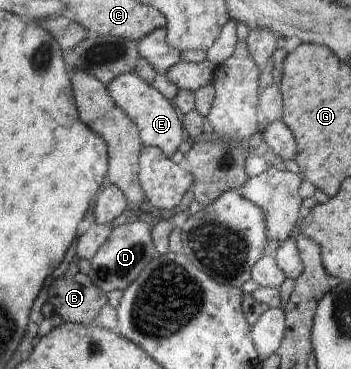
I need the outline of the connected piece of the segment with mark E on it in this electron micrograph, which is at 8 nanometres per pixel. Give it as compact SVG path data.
M135 72L117 77L109 86L113 100L137 123L145 146L161 149L168 157L173 157L181 145L190 140L184 129L184 117L169 97L159 93L155 87L148 85Z

